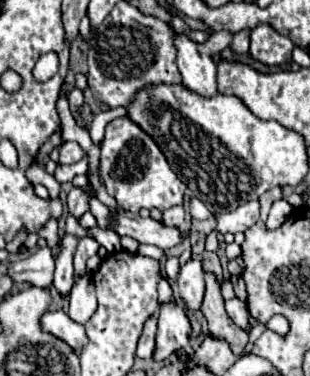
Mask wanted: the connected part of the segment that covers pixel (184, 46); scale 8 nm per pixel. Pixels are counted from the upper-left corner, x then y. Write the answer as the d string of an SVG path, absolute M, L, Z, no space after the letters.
M215 31L205 43L196 43L184 33L174 33L182 85L202 97L214 97L218 93L218 83L212 56L222 53L228 46L228 39L232 41L232 38L228 31Z

